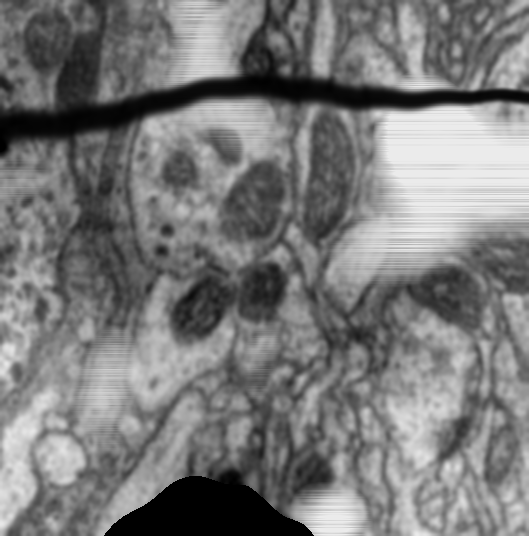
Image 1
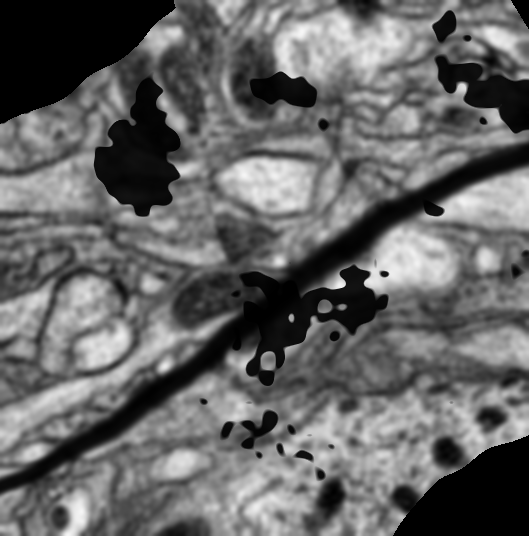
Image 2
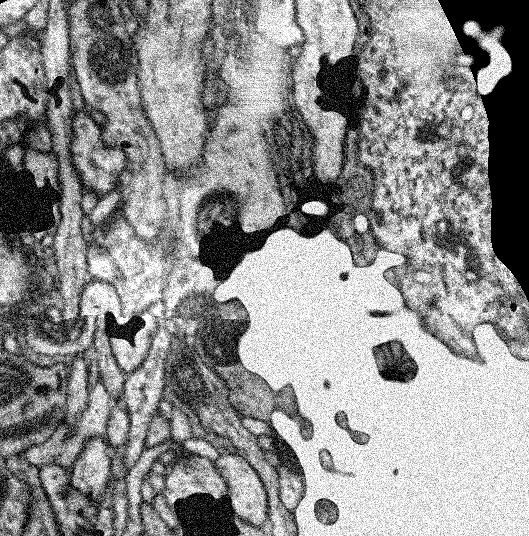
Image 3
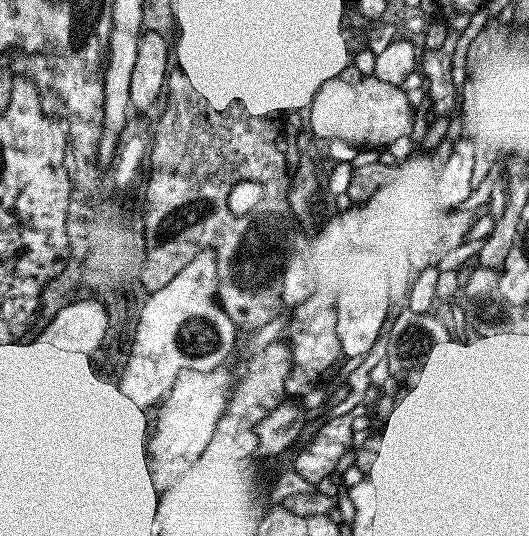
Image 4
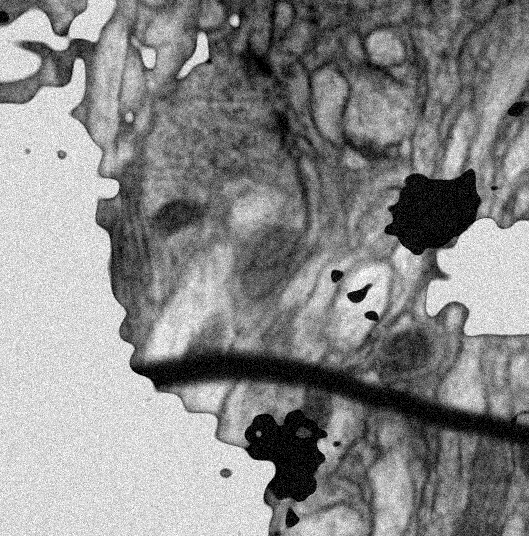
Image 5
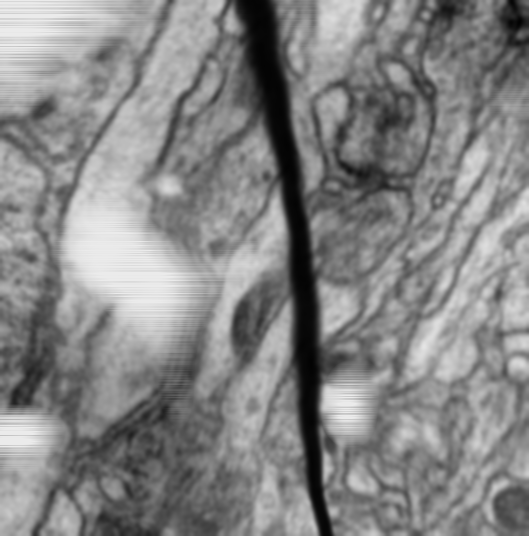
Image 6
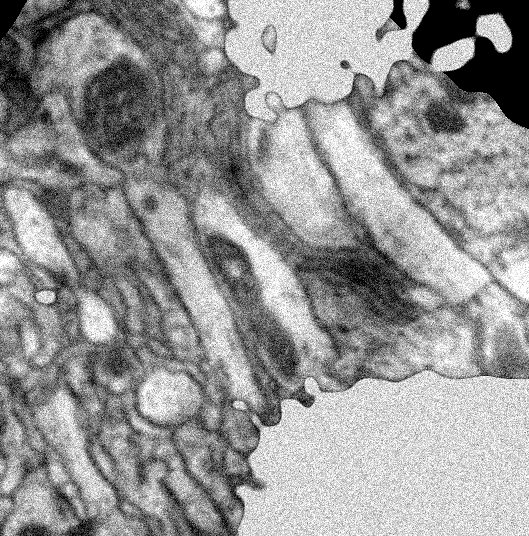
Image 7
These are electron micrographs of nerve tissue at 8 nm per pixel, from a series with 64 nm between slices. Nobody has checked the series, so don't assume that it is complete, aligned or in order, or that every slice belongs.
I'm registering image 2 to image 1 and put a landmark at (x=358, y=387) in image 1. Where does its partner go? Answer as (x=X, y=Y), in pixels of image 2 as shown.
(x=370, y=116)

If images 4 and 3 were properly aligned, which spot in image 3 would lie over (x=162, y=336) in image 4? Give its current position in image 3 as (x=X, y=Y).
(x=249, y=209)

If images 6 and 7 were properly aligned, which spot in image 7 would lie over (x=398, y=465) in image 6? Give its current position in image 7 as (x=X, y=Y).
(x=13, y=316)

